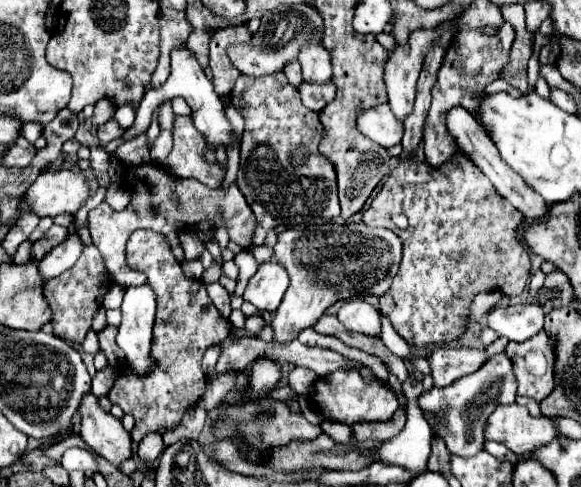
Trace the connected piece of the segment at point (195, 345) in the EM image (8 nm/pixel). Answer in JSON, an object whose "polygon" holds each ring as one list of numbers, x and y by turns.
{"polygon":[[135,231,127,241,127,259,131,259,131,267,145,273,157,299,163,299,163,309,157,309,153,327,153,367,145,375,137,375,129,367,121,367,117,381,109,391,111,403,135,417,135,429,131,435,133,441,139,443,147,433,155,431,163,435,165,431,175,429,181,423,183,413,201,399,207,387,207,377,201,369,203,353,209,345,227,339,229,325,211,303,205,283,183,275,181,265,175,261,163,235]]}

